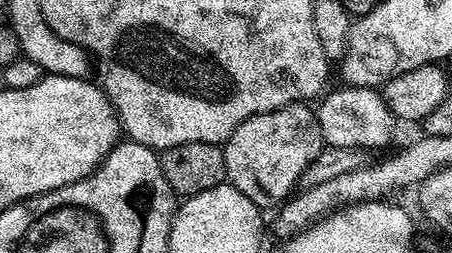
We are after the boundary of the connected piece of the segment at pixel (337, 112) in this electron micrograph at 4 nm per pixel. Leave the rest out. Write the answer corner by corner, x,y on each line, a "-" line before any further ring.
344,86
336,92
328,91
318,101
317,115
324,145
336,148
383,148
395,132
396,117
392,116
387,101
374,88
353,88

